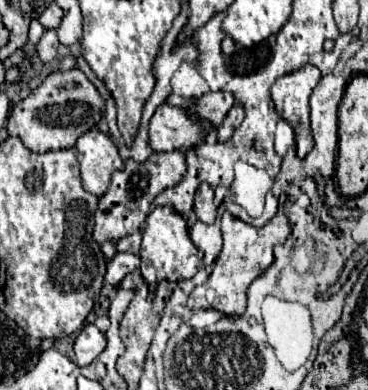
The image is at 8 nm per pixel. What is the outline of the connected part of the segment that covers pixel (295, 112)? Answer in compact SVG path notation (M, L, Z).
M303 65L291 73L281 75L271 87L271 99L277 113L293 127L297 155L307 155L315 141L311 139L309 97L321 79L321 71L313 65Z

